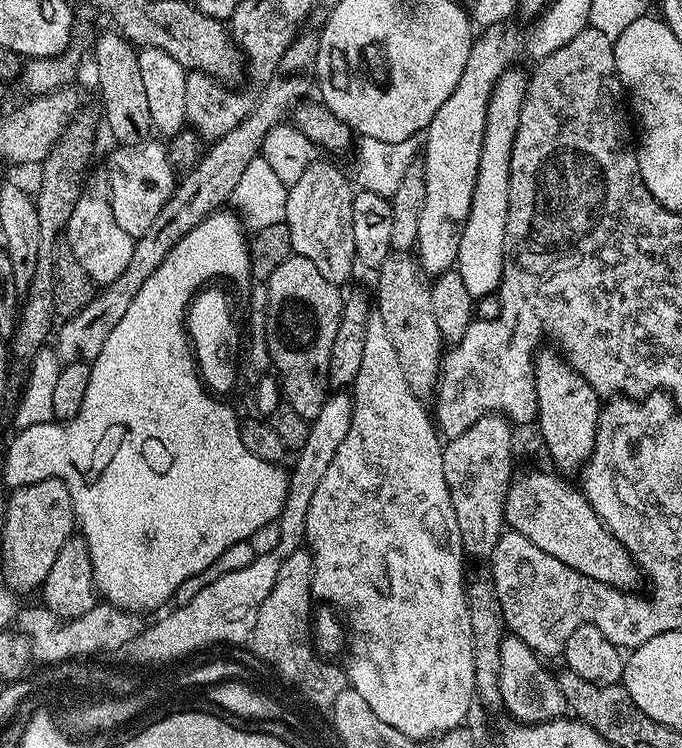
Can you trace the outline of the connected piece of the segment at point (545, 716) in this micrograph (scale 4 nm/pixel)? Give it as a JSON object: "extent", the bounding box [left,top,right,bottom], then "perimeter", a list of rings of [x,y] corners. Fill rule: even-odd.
{"extent":[500,635,569,724],"perimeter":[[[505,635],[502,642],[502,666],[500,667],[500,698],[508,707],[513,721],[521,724],[543,724],[546,720],[559,720],[569,711],[568,699],[562,694],[560,681],[548,673],[543,659],[517,636]]]}

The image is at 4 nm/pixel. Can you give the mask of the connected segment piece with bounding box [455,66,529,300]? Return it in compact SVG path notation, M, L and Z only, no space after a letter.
M513 66L505 70L504 73L496 81L496 85L493 88L493 92L490 94L489 106L486 110L486 126L485 136L482 142L482 150L480 154L480 164L478 166L477 182L475 184L475 190L472 196L470 214L468 215L467 222L464 224L462 240L459 242L459 256L456 259L455 267L456 271L462 275L462 282L465 283L466 290L469 291L474 300L480 299L484 296L493 295L500 286L502 270L504 269L504 252L505 252L505 228L506 218L509 214L509 160L512 153L512 146L514 138L518 134L518 118L522 118L522 104L526 98L526 92L528 90L528 77L527 71L523 72L523 67Z

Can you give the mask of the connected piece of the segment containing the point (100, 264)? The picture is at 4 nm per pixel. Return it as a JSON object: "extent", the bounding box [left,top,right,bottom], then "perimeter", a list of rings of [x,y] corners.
{"extent":[66,191,136,286],"perimeter":[[[85,191],[78,198],[66,229],[66,248],[74,254],[84,273],[92,279],[93,285],[105,286],[114,282],[126,270],[136,241],[130,234],[126,234],[126,230],[122,230],[122,226],[118,226],[111,199],[103,191],[100,192]]]}

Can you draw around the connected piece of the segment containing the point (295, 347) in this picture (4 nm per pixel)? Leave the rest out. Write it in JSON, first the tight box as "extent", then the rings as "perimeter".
{"extent":[266,254,344,422],"perimeter":[[[295,254],[286,257],[270,274],[266,283],[268,358],[274,372],[276,368],[275,375],[278,377],[283,403],[291,406],[294,414],[302,414],[302,418],[310,422],[318,418],[330,395],[330,350],[334,347],[334,334],[338,334],[344,296],[337,285],[331,284],[322,276],[318,266],[314,266],[310,258]]]}

